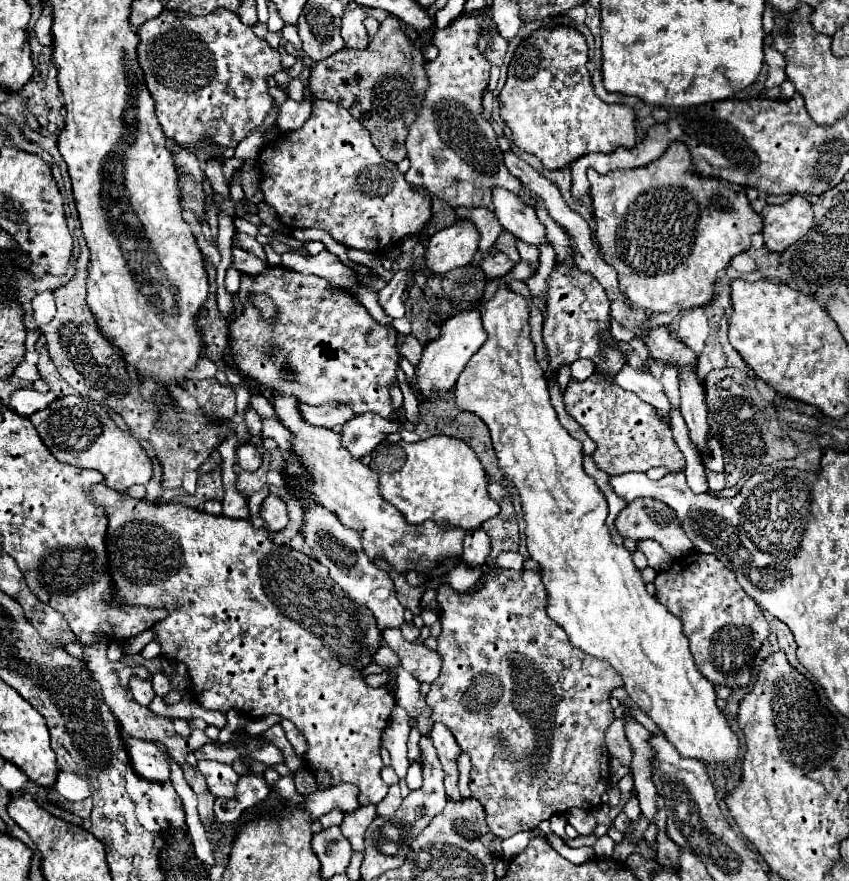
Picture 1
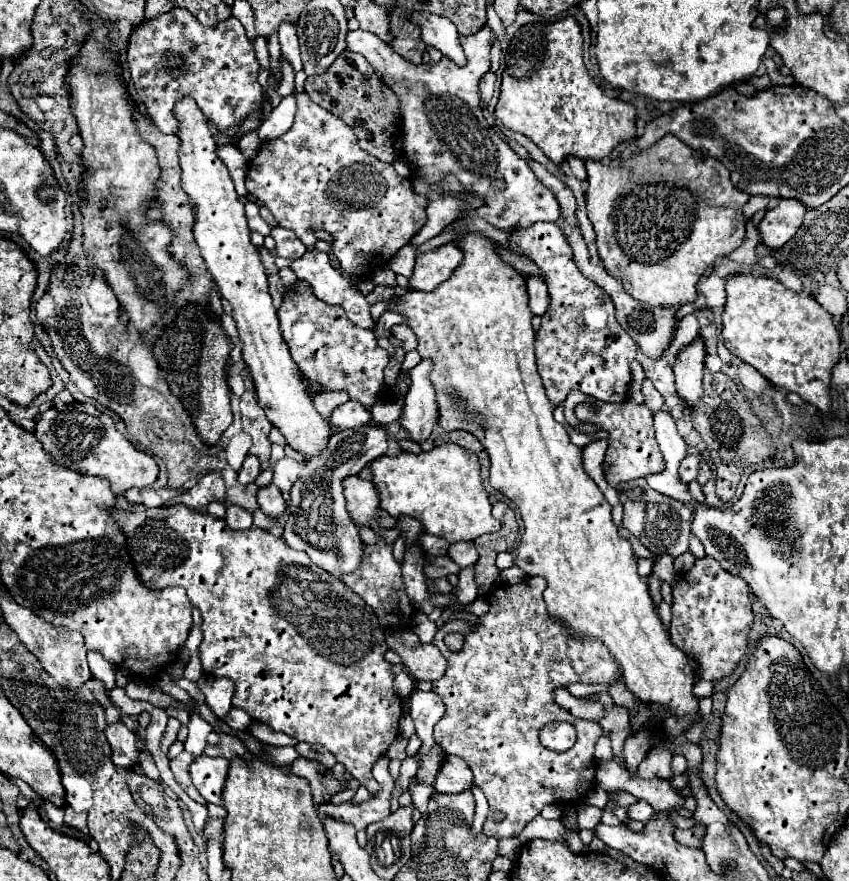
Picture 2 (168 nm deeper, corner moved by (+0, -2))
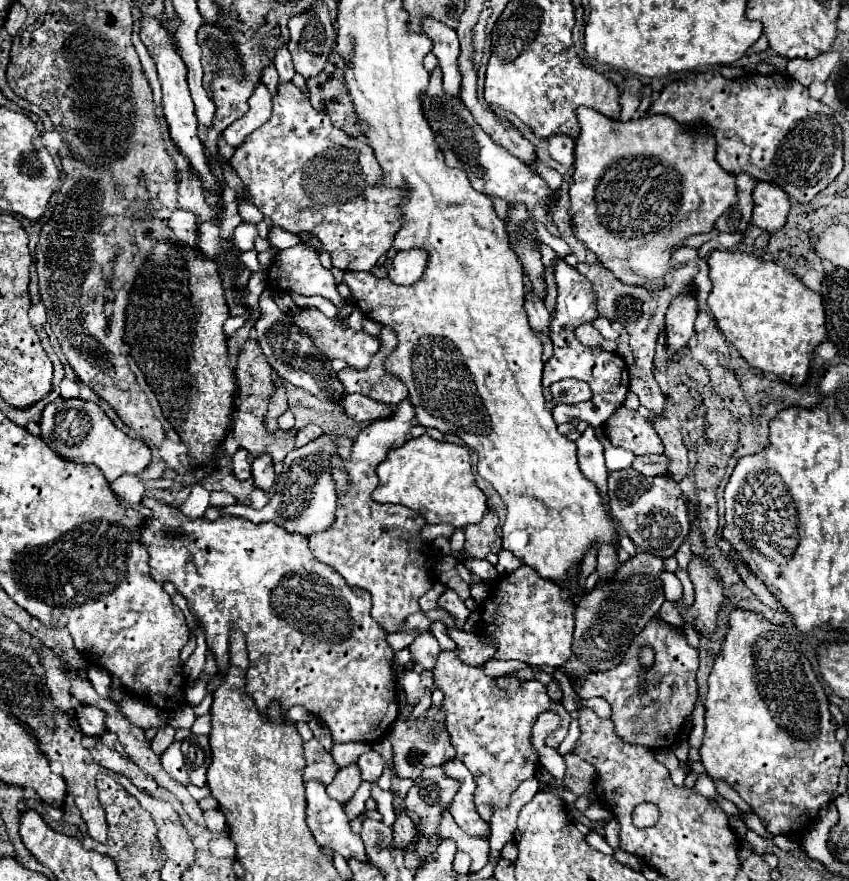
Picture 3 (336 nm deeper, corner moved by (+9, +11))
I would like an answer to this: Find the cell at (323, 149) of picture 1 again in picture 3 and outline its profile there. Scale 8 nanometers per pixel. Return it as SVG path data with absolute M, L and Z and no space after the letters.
M292 82L280 84L274 96L272 116L260 128L246 136L236 148L230 166L236 170L244 188L248 190L252 204L272 220L278 228L302 234L310 232L322 244L322 250L330 254L332 264L340 270L370 270L382 254L392 248L394 234L400 228L402 212L398 208L402 200L400 188L378 186L380 166L372 148L364 140L356 140L346 132L330 124L330 118L316 112L306 94L302 94Z

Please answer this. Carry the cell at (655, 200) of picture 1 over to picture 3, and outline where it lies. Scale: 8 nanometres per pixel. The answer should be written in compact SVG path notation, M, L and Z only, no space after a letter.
M576 108L580 136L576 138L576 162L570 182L572 232L582 240L618 280L632 286L658 288L670 270L670 254L690 234L704 234L736 202L734 176L716 162L716 144L704 128L686 128L670 116L652 114L638 120L610 120L600 112Z

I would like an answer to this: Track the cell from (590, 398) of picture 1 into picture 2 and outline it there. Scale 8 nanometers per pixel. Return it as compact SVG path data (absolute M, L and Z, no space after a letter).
M591 397L591 401L579 403L575 407L575 415L581 423L593 423L609 433L607 437L609 447L603 461L603 473L613 489L619 489L619 483L661 473L665 469L663 455L659 453L659 445L655 441L653 413L649 411L647 405L631 405L627 401L605 403L605 401L595 401L595 397Z

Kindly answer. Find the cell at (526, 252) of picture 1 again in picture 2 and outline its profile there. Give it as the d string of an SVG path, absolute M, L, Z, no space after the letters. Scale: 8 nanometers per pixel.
M527 275L527 293L529 293L533 315L543 315L549 307L549 297L547 297L545 283L537 275Z

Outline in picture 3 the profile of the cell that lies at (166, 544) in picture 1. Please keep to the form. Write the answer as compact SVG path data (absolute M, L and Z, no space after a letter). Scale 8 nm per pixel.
M148 498L148 508L152 510L152 518L144 520L140 534L142 534L142 542L148 546L148 552L150 552L150 576L156 582L172 582L178 588L178 592L188 600L190 608L196 612L196 616L204 624L206 644L214 652L218 668L222 672L228 668L228 632L230 632L230 628L238 626L244 632L246 648L248 648L248 656L250 656L250 668L246 672L246 688L248 688L248 694L254 698L258 710L268 708L268 704L272 704L272 700L280 700L282 710L288 710L288 708L300 704L332 730L332 738L336 744L374 742L374 740L380 740L382 734L386 734L388 726L398 718L398 700L396 700L396 692L394 692L396 674L394 674L394 666L392 666L394 664L394 650L386 642L386 634L382 632L382 628L370 616L372 600L370 600L370 594L366 590L360 590L356 586L348 586L346 580L334 568L316 560L316 556L308 548L306 536L286 532L278 524L270 524L270 522L254 524L250 520L232 518L232 516L222 516L216 522L208 522L206 518L192 520L192 518L186 518L178 508L166 506L166 504L156 502L152 498Z

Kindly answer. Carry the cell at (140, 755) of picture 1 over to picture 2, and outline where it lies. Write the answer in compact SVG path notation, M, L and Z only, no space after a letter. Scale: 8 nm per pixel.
M123 723L109 725L105 729L105 735L113 749L113 755L111 755L113 763L123 769L135 769L139 765L139 755L141 755L137 735Z

